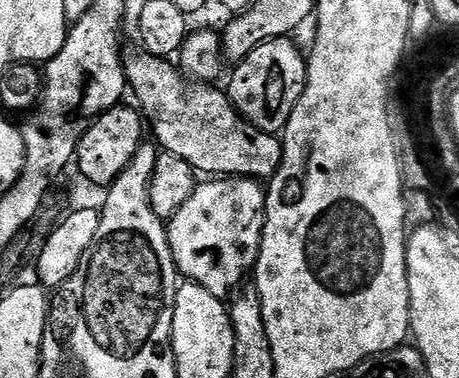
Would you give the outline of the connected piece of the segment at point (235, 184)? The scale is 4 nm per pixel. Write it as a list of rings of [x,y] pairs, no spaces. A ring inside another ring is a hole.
[[[207,178],[204,181],[196,183],[189,200],[166,221],[169,250],[180,277],[205,286],[209,294],[227,298],[244,283],[246,276],[248,279],[259,257],[267,197],[264,185],[258,180]]]

